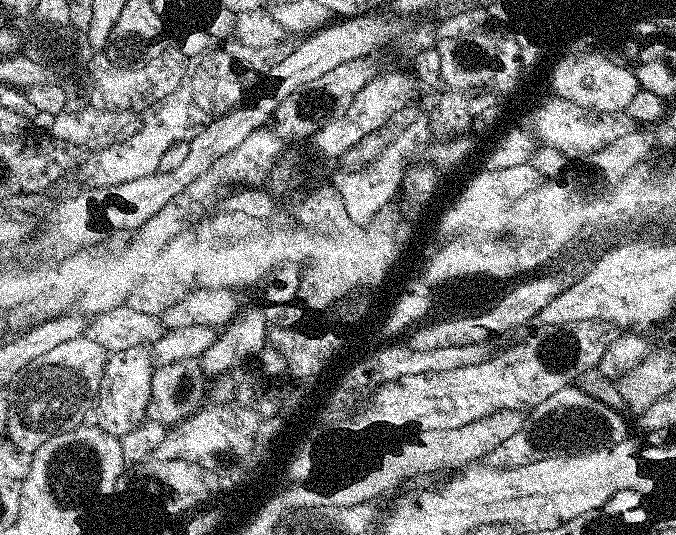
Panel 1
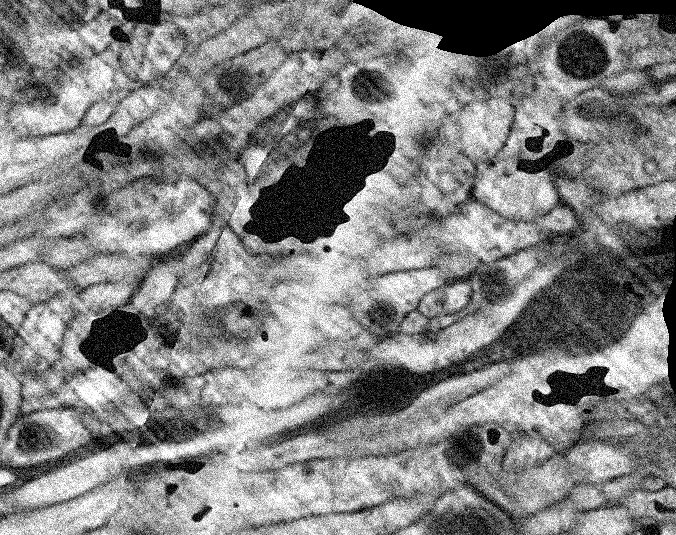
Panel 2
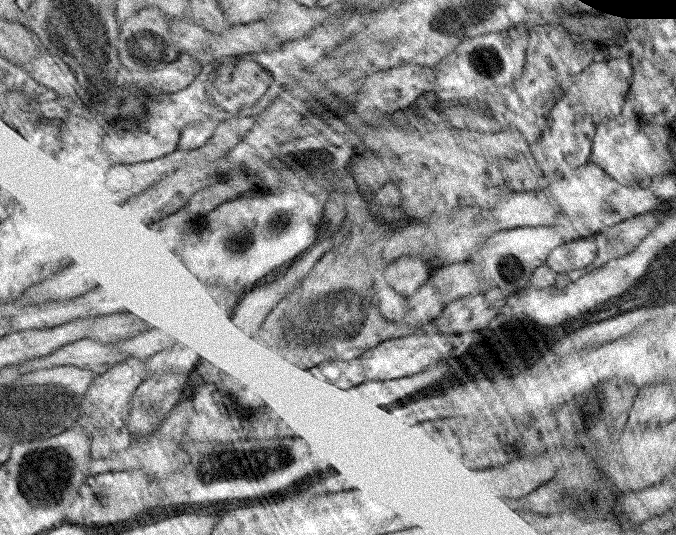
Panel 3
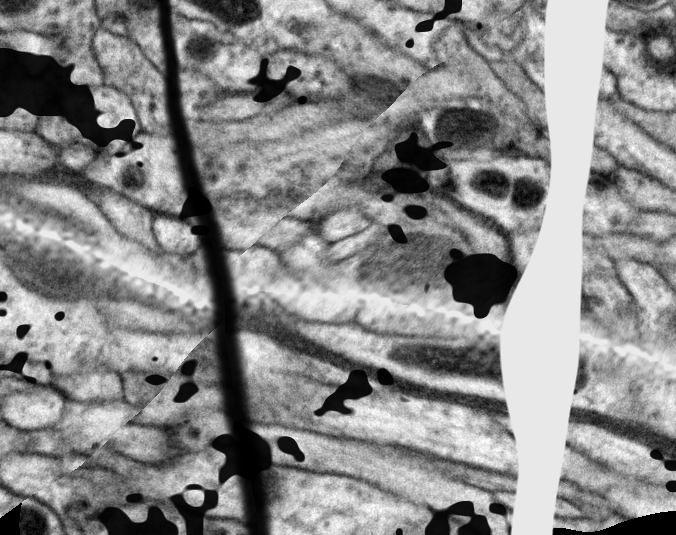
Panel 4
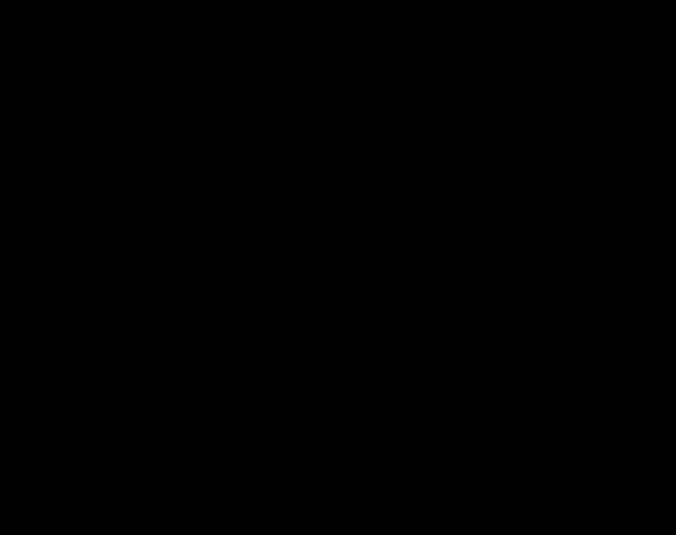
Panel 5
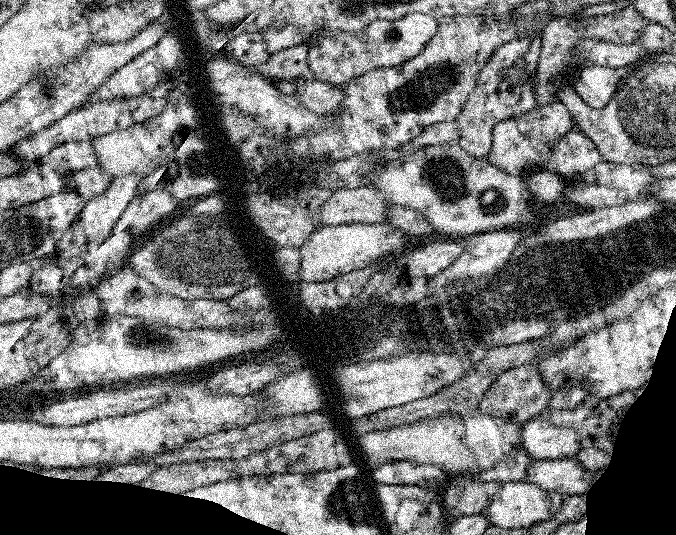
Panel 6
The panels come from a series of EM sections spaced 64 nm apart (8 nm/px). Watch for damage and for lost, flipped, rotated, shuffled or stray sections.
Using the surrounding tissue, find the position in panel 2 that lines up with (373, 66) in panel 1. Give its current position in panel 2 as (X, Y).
(295, 46)

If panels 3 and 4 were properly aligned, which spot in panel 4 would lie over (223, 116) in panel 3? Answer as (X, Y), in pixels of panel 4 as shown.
(516, 57)

